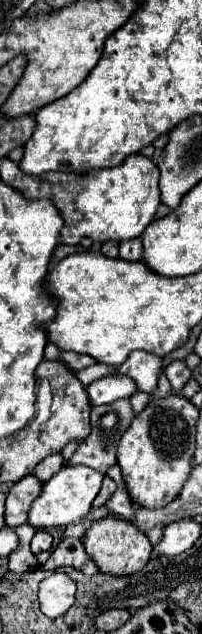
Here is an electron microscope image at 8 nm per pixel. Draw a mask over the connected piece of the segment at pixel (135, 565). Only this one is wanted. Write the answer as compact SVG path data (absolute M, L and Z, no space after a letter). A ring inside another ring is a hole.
M108 515L90 525L90 529L84 535L84 549L88 555L94 557L96 565L100 567L102 573L130 575L130 573L140 571L150 561L152 543L140 529L134 529L134 525L130 525L130 521Z

